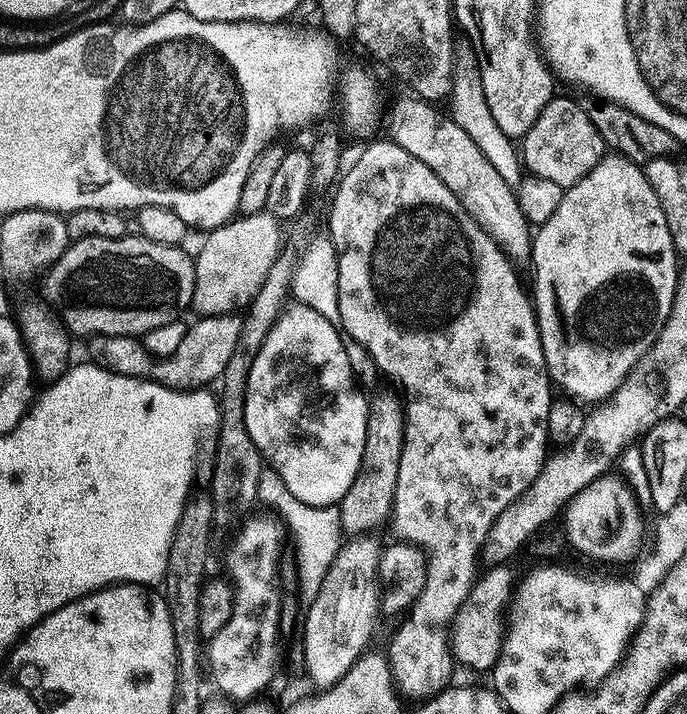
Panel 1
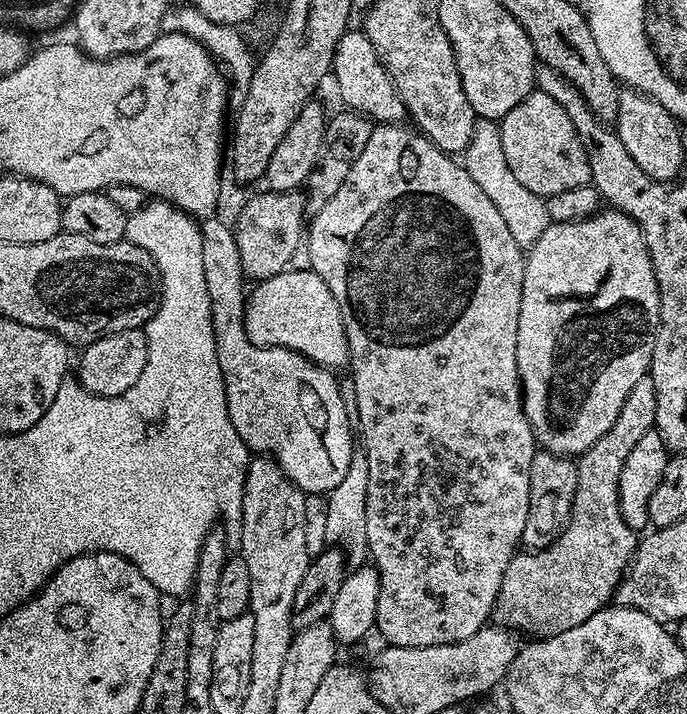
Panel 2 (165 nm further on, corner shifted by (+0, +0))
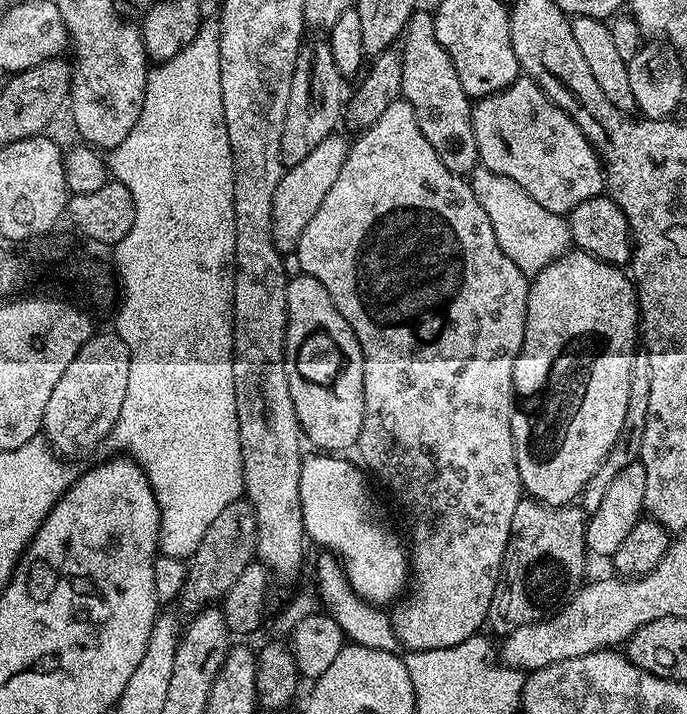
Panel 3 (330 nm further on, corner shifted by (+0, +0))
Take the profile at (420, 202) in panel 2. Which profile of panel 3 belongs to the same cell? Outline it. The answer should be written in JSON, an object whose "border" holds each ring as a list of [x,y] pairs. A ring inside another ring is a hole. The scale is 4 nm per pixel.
{"border":[[[402,98],[399,100],[392,100],[390,106],[386,106],[386,110],[382,113],[382,118],[378,118],[378,122],[374,122],[370,127],[363,129],[357,136],[360,137],[358,137],[357,140],[353,139],[351,141],[348,157],[342,166],[342,174],[338,174],[334,186],[330,186],[330,194],[326,194],[325,200],[322,201],[322,206],[318,206],[318,214],[314,214],[314,218],[310,218],[310,226],[306,226],[306,230],[302,230],[302,238],[296,243],[294,259],[300,263],[299,271],[303,273],[303,275],[318,278],[318,282],[322,282],[322,286],[326,286],[326,294],[330,294],[330,298],[334,302],[338,314],[342,314],[346,318],[346,322],[354,330],[354,334],[358,338],[360,349],[362,350],[362,358],[364,359],[364,421],[362,422],[362,430],[360,431],[358,453],[360,452],[361,458],[364,459],[365,465],[363,464],[363,467],[367,469],[369,473],[372,471],[390,491],[396,492],[397,498],[400,499],[401,506],[408,511],[408,516],[412,519],[412,544],[410,540],[411,587],[407,589],[406,595],[403,598],[395,601],[394,607],[390,612],[392,626],[394,631],[396,631],[396,639],[408,650],[438,649],[445,648],[446,646],[458,646],[458,642],[466,642],[466,638],[477,635],[477,633],[483,629],[480,627],[483,626],[484,619],[488,616],[488,611],[490,611],[491,608],[493,611],[494,601],[498,596],[498,581],[501,579],[502,569],[504,567],[504,555],[508,549],[508,539],[512,533],[514,510],[518,510],[518,502],[522,498],[518,462],[516,461],[516,451],[514,450],[514,434],[512,433],[512,413],[514,411],[514,405],[517,403],[516,393],[512,383],[512,367],[518,358],[520,347],[524,341],[526,314],[528,313],[528,285],[530,280],[529,277],[525,276],[522,270],[518,270],[518,266],[514,266],[514,262],[510,262],[510,258],[506,258],[506,254],[502,252],[502,246],[498,246],[498,238],[494,238],[494,226],[490,226],[490,218],[486,216],[486,210],[482,210],[482,205],[478,202],[478,198],[474,198],[474,190],[472,189],[471,183],[469,183],[465,177],[455,176],[453,172],[446,170],[446,166],[442,166],[442,158],[438,158],[438,154],[434,154],[434,146],[430,146],[430,142],[426,142],[426,138],[418,126],[418,118],[410,106],[410,102],[406,102]]]}

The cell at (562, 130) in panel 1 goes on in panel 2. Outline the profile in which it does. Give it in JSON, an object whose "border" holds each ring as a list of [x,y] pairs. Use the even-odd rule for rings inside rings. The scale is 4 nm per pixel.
{"border":[[[534,90],[510,114],[506,114],[499,121],[500,137],[502,138],[502,150],[506,154],[506,162],[510,162],[510,170],[514,170],[514,178],[526,186],[534,194],[542,198],[562,194],[562,190],[574,190],[574,186],[582,186],[592,179],[590,174],[590,162],[586,158],[586,150],[574,130],[574,122],[570,122],[570,114],[550,98],[550,94]]]}

